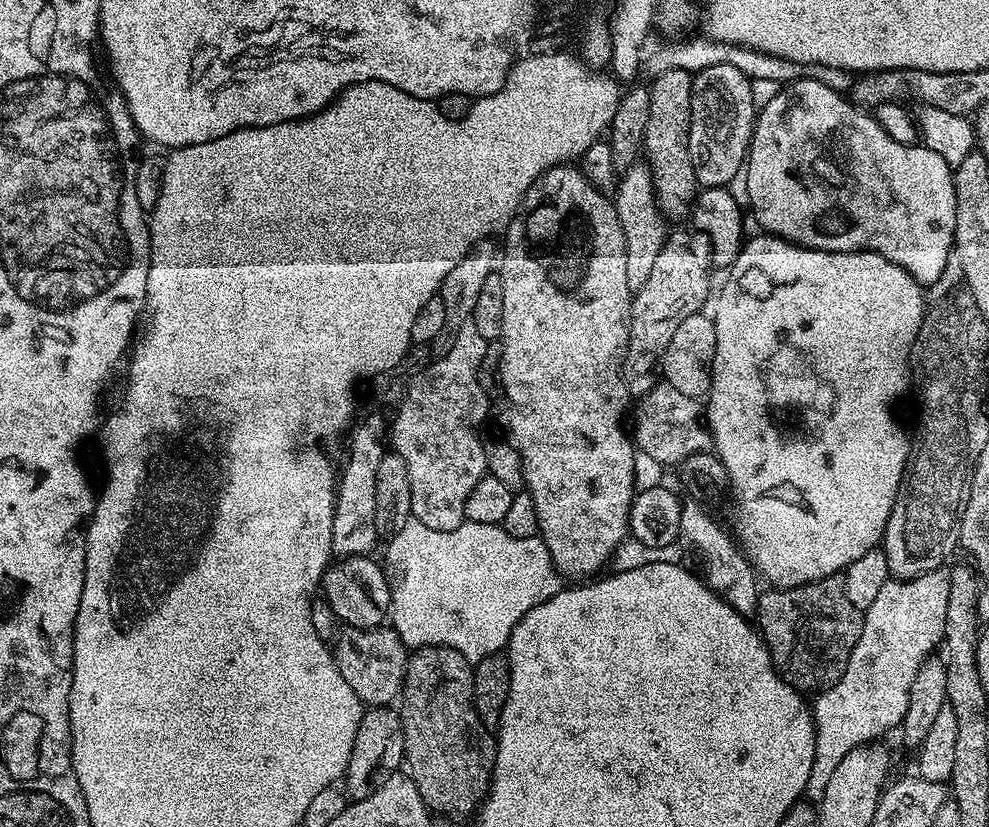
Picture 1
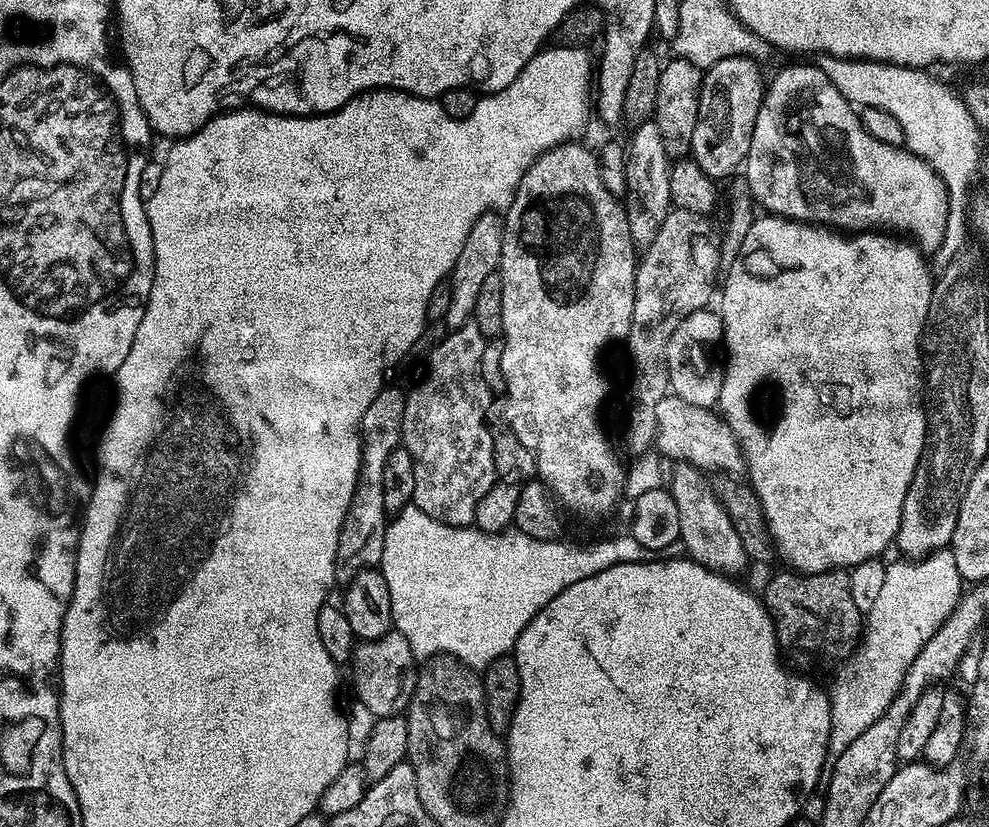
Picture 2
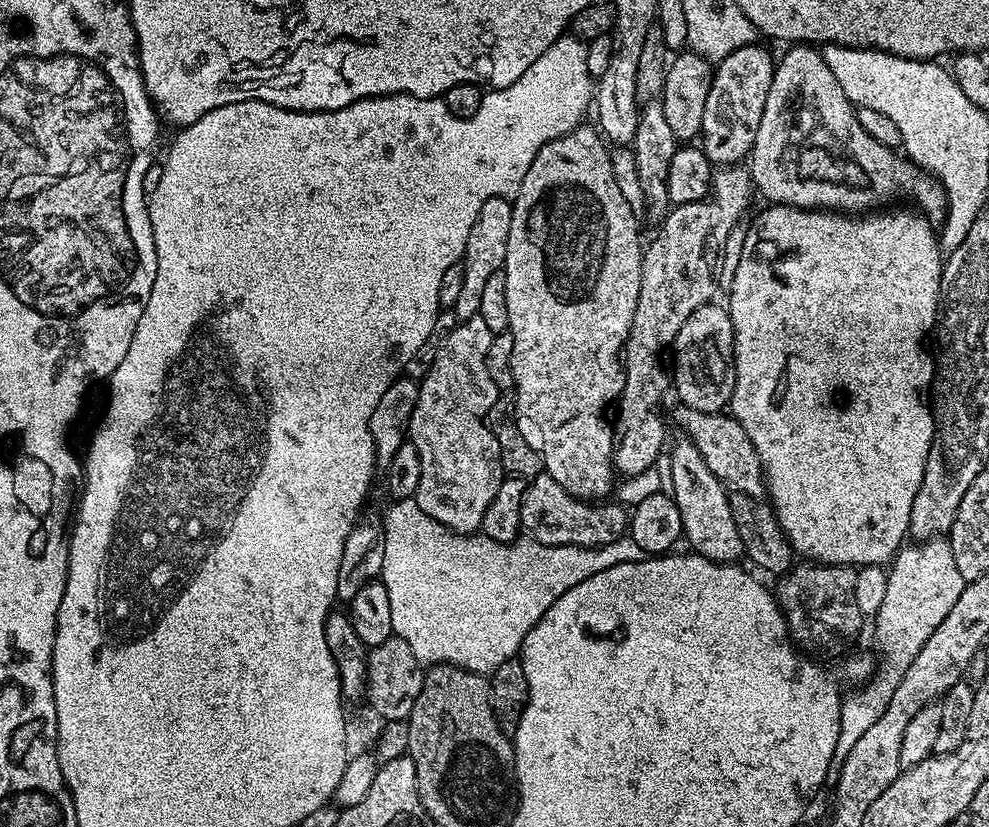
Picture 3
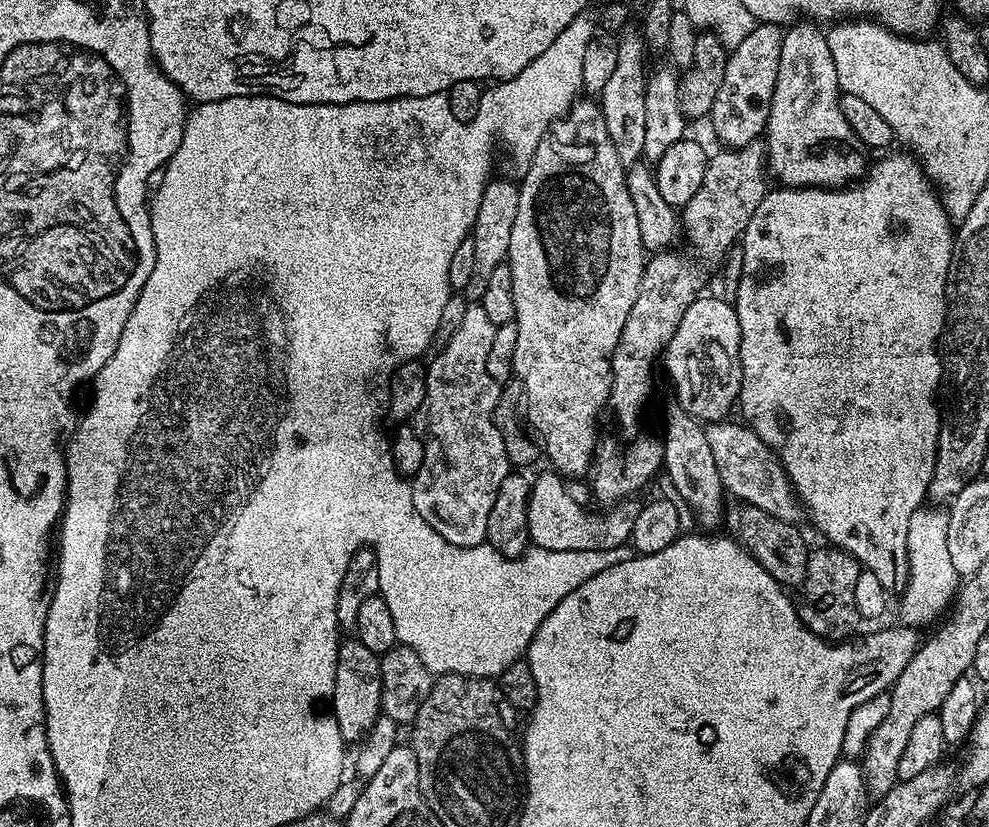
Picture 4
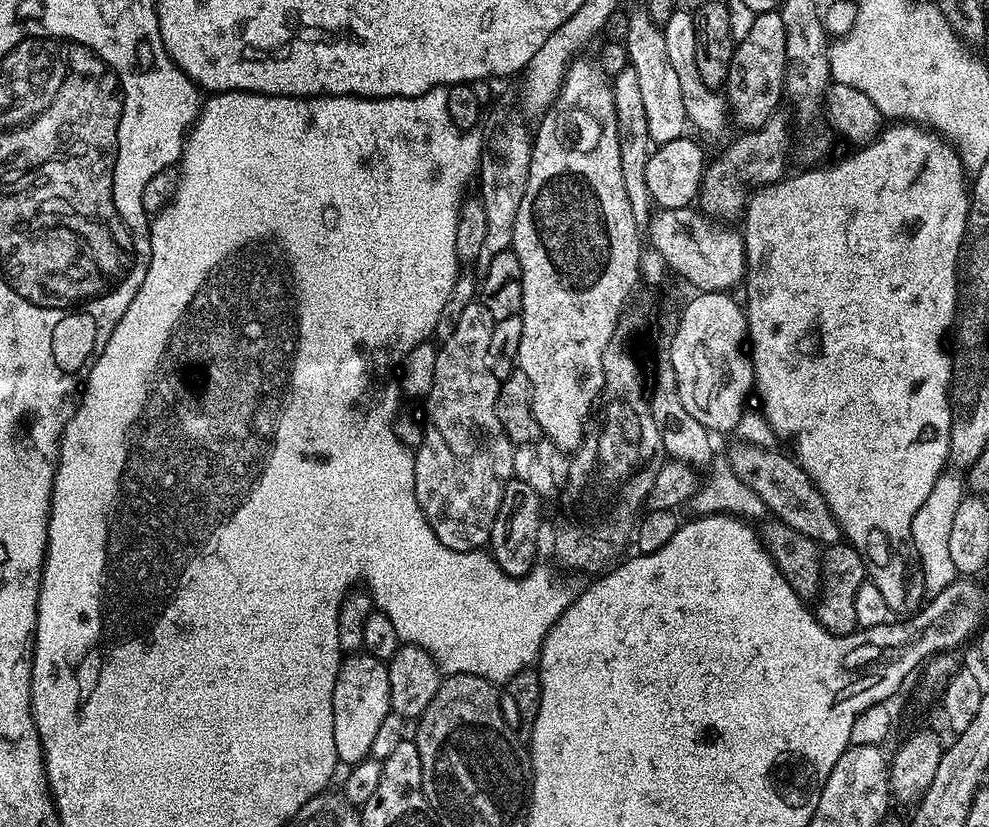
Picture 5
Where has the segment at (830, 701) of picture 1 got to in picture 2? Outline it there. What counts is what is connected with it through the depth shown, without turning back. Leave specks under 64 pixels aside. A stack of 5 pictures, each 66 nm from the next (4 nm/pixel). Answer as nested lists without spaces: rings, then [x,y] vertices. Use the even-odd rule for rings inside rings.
[[[951,550],[933,552],[923,560],[911,562],[906,558],[900,558],[897,561],[897,564],[887,565],[888,573],[878,593],[878,598],[874,602],[874,610],[866,613],[866,619],[863,621],[860,642],[856,645],[855,652],[844,661],[842,667],[837,671],[841,672],[837,674],[836,681],[833,682],[828,692],[830,702],[829,757],[840,756],[842,750],[846,750],[850,742],[854,742],[854,738],[859,738],[869,726],[874,726],[874,722],[878,722],[878,718],[882,718],[882,714],[886,714],[886,710],[894,702],[896,695],[900,693],[900,687],[914,658],[918,658],[922,646],[926,646],[926,642],[934,638],[942,622],[946,622],[946,618],[956,609],[956,603],[960,601],[962,581]]]

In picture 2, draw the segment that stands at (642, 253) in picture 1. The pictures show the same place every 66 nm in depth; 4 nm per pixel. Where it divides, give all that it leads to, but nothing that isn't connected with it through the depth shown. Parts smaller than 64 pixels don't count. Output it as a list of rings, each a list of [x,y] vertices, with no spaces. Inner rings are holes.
[[[654,122],[635,125],[632,141],[626,144],[626,199],[624,209],[628,211],[630,238],[637,249],[645,250],[654,242],[662,222],[666,222],[674,205],[671,200],[670,157],[664,149],[660,128]]]

